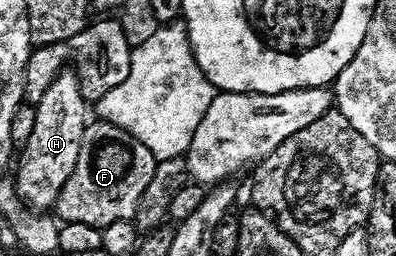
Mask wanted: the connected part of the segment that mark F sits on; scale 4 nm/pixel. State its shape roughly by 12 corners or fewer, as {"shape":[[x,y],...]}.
{"shape":[[86,122],[61,223],[132,220],[159,169],[119,125]]}

